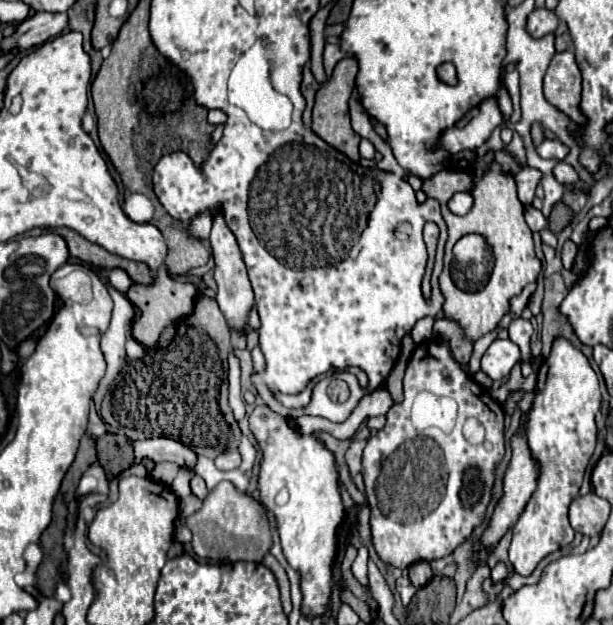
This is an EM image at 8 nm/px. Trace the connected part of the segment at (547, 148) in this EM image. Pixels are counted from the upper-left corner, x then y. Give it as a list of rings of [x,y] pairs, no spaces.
[[[543,140],[536,150],[541,158],[555,158],[558,161],[564,160],[569,153],[569,148],[558,140]]]

